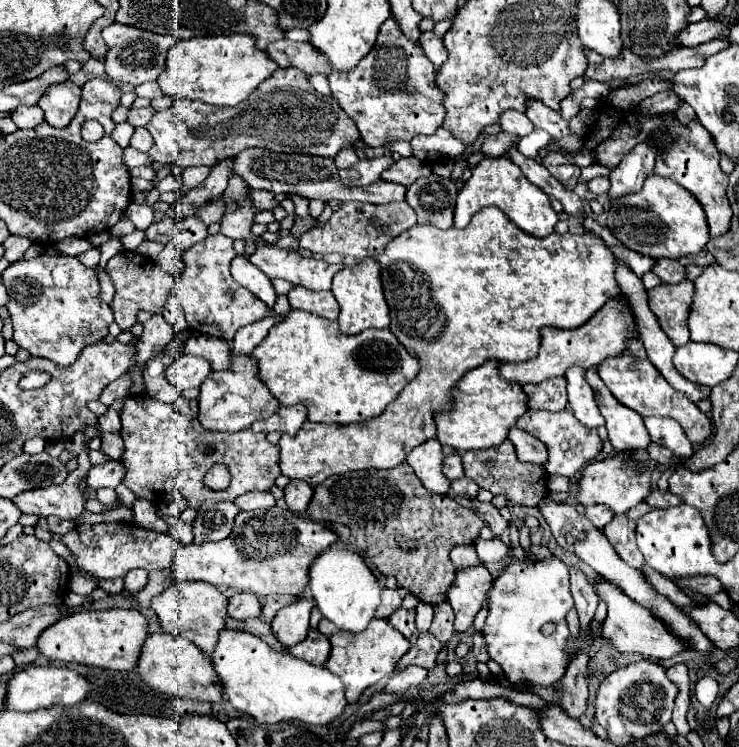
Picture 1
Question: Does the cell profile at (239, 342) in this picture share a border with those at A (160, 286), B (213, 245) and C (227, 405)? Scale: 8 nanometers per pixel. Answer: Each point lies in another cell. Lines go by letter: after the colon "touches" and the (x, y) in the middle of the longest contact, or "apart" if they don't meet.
A: apart
B: touches (248, 324)
C: touches (240, 354)

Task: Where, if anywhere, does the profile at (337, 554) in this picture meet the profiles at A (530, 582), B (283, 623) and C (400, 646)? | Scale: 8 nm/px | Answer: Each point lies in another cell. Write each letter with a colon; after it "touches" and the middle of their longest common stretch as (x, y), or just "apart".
A: apart
B: touches (312, 598)
C: touches (358, 631)

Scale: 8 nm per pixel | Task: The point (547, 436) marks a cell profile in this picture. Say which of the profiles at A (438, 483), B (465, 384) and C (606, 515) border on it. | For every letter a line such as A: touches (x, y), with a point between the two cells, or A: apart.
A: apart
B: touches (521, 415)
C: apart

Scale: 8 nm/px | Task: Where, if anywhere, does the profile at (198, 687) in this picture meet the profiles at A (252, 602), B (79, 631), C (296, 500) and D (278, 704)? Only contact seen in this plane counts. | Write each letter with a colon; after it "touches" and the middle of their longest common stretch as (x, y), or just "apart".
A: apart
B: touches (140, 651)
C: apart
D: touches (218, 677)

